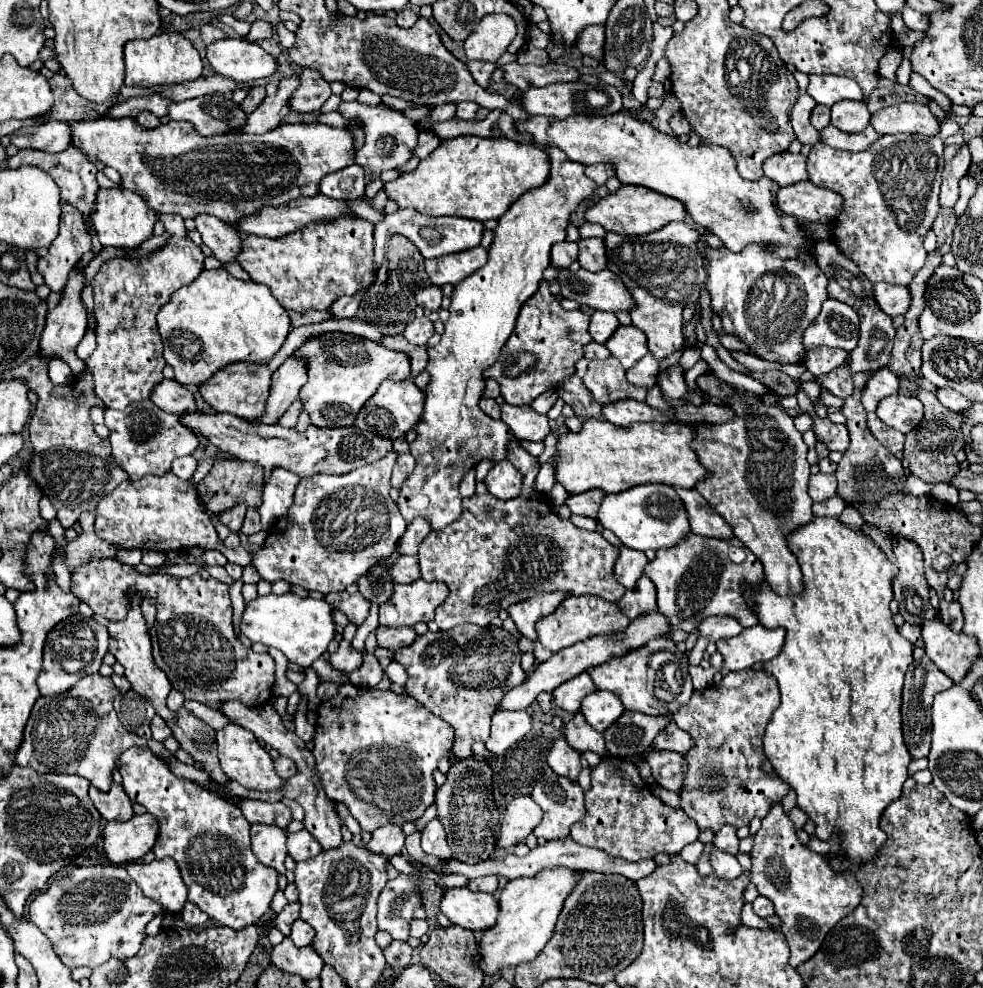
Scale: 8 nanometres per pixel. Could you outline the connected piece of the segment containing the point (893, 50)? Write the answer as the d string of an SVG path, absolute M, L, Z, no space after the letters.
M890 46L888 48L888 52L884 54L884 58L880 60L880 74L884 76L884 78L888 78L890 82L896 82L896 68L900 66L900 62L902 62L902 52L900 52L900 48L898 46Z

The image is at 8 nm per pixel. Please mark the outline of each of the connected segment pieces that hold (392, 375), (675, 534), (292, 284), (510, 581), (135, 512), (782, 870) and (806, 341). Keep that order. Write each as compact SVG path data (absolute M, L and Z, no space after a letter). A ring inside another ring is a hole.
M340 332L322 334L308 340L296 352L308 358L308 382L300 390L300 400L316 426L350 426L358 410L386 378L396 382L410 378L410 358L406 354L360 336Z
M644 484L620 494L608 494L600 506L598 522L604 528L612 530L624 546L642 552L656 552L660 548L676 546L678 542L682 542L682 538L686 538L686 534L690 534L686 508L682 506L676 490L666 484Z
M338 218L338 222L310 224L286 238L246 236L238 264L254 282L266 284L274 298L296 312L328 310L340 296L354 296L374 282L374 226L362 218Z
M516 438L508 442L506 458L512 460L512 464L524 474L520 496L506 502L494 498L490 492L464 498L460 518L442 530L432 530L432 534L428 534L418 546L418 568L420 568L422 578L442 580L450 590L446 602L438 606L436 616L434 616L434 622L438 624L440 630L450 630L466 622L488 626L490 620L496 618L496 614L502 608L510 608L514 602L522 602L526 598L532 598L534 594L560 590L560 592L570 592L570 594L594 594L610 602L620 602L622 594L626 592L626 588L618 584L612 574L620 548L610 544L600 532L582 530L574 526L570 520L562 520L552 510L550 496L544 492L538 492L534 484L540 470L540 462L536 456L526 452ZM486 508L494 508L494 510L490 518L484 520Z
M172 472L164 476L146 476L138 482L122 482L114 492L104 496L96 506L96 534L118 546L118 548L136 548L136 550L162 550L174 552L182 548L206 548L222 552L228 562L242 567L251 563L252 556L242 546L226 548L218 540L218 532L212 524L210 514L204 508L204 502L198 498L198 488L192 480L182 482L174 478Z
M781 802L770 808L766 818L762 820L760 830L754 834L750 858L752 882L762 896L774 902L776 914L782 918L780 932L790 944L790 966L796 968L802 962L810 960L818 952L828 930L834 928L840 918L848 916L860 904L862 888L852 872L836 874L822 854L812 852L800 842L794 822L782 810ZM814 940L818 940L818 944L814 944Z
M828 298L822 304L818 318L814 318L814 322L804 330L802 344L806 350L812 350L814 346L832 346L852 352L858 344L858 330L858 314L848 304Z

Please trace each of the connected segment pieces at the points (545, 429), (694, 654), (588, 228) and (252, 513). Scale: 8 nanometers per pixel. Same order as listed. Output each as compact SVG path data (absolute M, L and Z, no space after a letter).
M502 406L502 422L508 424L508 428L514 432L518 440L532 440L542 442L550 434L550 422L548 416L542 416L534 412L530 406Z
M722 616L706 618L702 622L702 626L698 626L700 636L698 636L696 646L688 654L688 662L692 666L698 666L702 660L702 654L710 642L716 642L720 638L732 638L732 636L740 634L742 630L744 630L744 626L738 626L738 622L734 622L734 618L722 618Z
M584 222L580 228L580 236L582 238L590 238L590 236L606 236L606 230L602 228L602 226L598 226L598 224L590 224L590 222Z
M248 510L246 512L246 518L244 518L244 524L242 524L242 532L246 536L252 536L256 532L260 532L262 526L260 526L260 518L258 518L258 512L256 510Z

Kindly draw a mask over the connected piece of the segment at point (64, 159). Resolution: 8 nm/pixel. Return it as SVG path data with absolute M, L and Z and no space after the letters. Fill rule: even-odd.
M70 146L64 152L58 154L46 154L46 152L38 152L38 150L20 150L16 156L8 158L6 166L8 168L20 168L20 166L38 166L44 172L48 172L54 182L60 188L60 198L66 204L72 204L74 208L78 208L84 214L84 222L86 222L86 230L90 232L90 214L94 210L94 200L96 200L96 190L98 190L98 182L96 182L96 166L74 146Z

